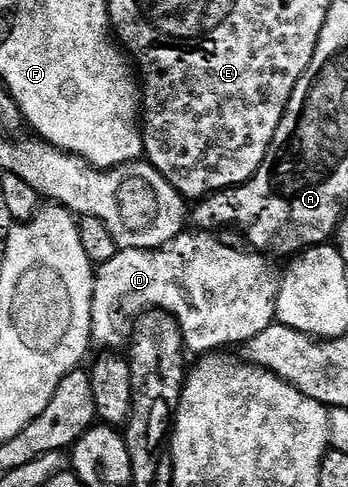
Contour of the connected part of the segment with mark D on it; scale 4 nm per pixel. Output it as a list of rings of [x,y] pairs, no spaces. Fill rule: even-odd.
[[[183,232],[171,242],[154,250],[119,249],[112,260],[101,263],[94,276],[94,295],[90,312],[90,336],[102,348],[122,348],[132,334],[132,320],[150,311],[171,314],[182,330],[187,351],[202,356],[221,348],[234,348],[237,342],[247,344],[258,333],[276,322],[274,309],[278,297],[279,271],[261,252],[245,254],[234,246],[225,246],[210,232]]]

